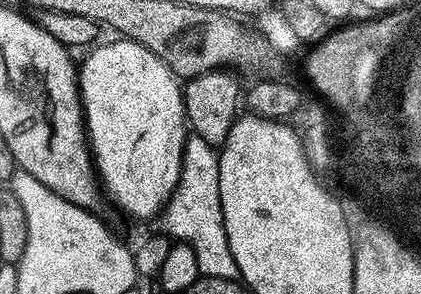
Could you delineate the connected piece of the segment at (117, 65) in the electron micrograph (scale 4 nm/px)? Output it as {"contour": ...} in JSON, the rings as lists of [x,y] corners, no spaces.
{"contour":[[[115,40],[116,42],[108,42],[96,44],[87,51],[88,59],[78,66],[78,81],[80,84],[80,105],[84,107],[84,124],[86,127],[86,137],[89,147],[92,151],[94,165],[98,175],[99,185],[102,187],[103,193],[112,197],[112,202],[120,210],[125,210],[132,220],[152,220],[165,209],[168,201],[171,200],[172,194],[179,184],[180,169],[183,168],[183,152],[186,139],[186,109],[185,109],[185,91],[182,89],[181,83],[175,74],[165,62],[158,56],[154,56],[154,52],[150,52],[150,48],[146,48],[137,42],[129,42],[127,40]]]}

